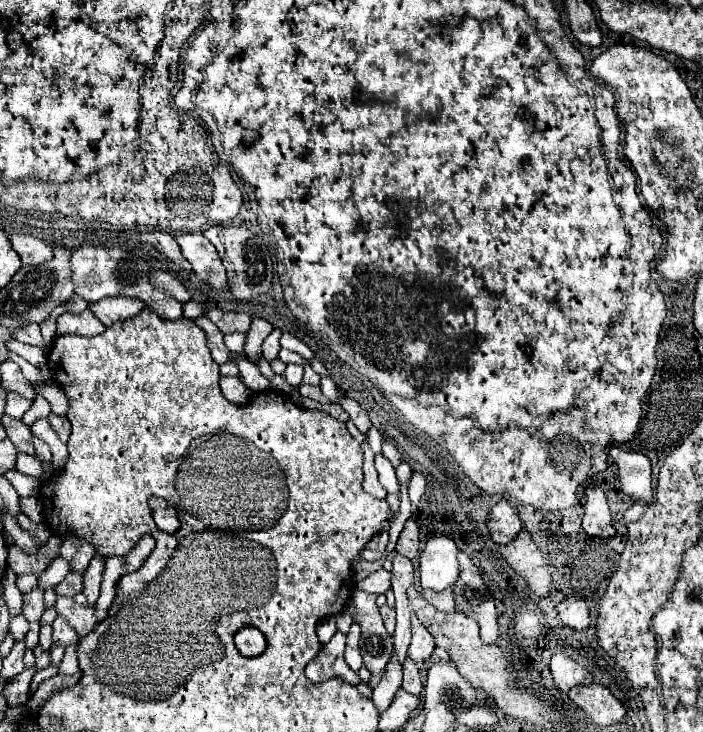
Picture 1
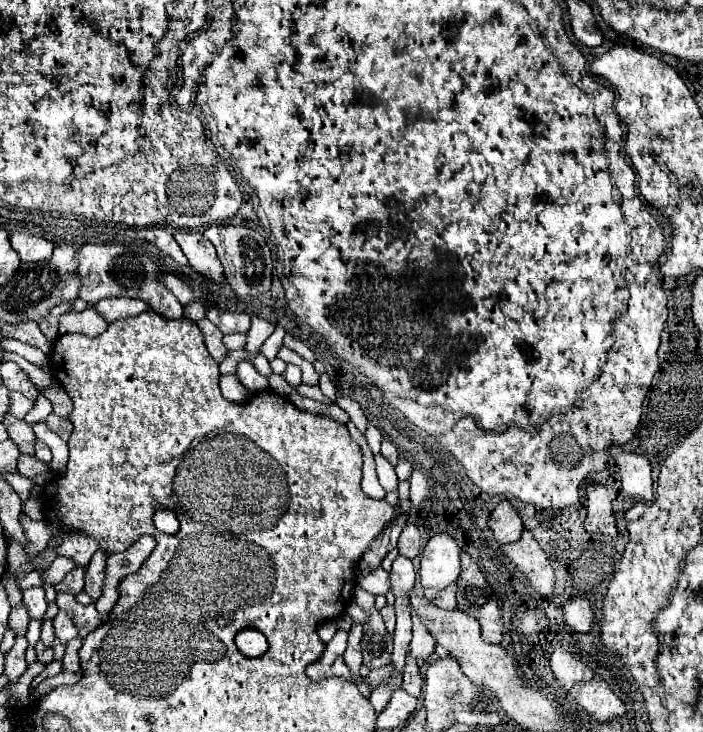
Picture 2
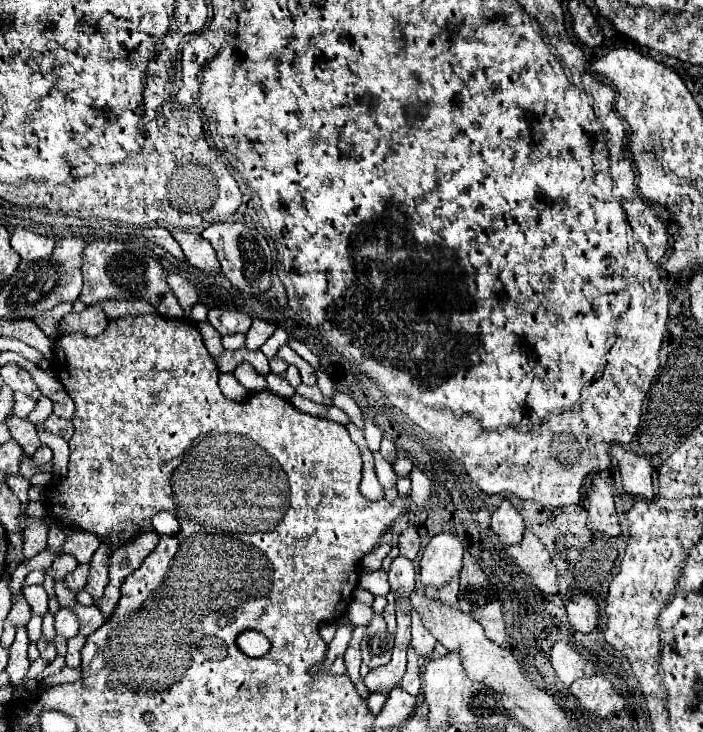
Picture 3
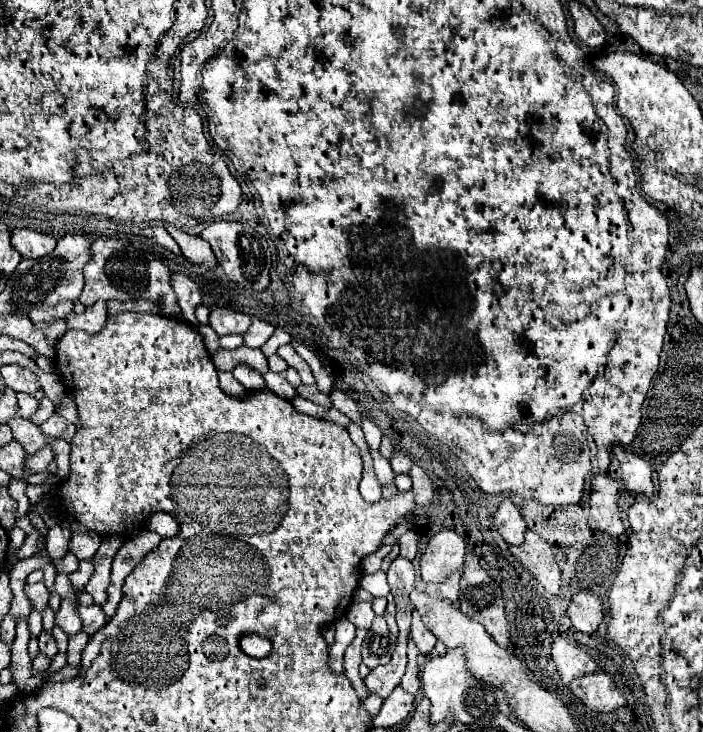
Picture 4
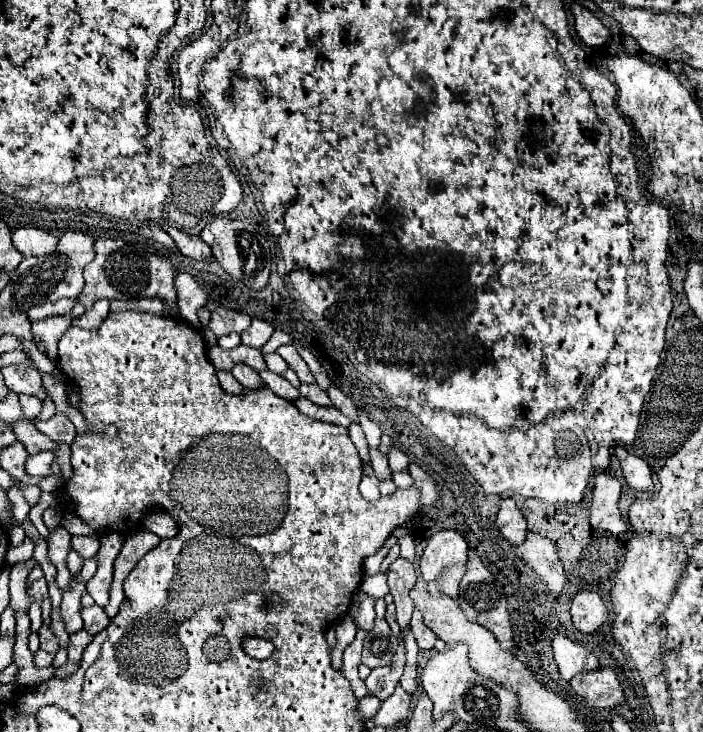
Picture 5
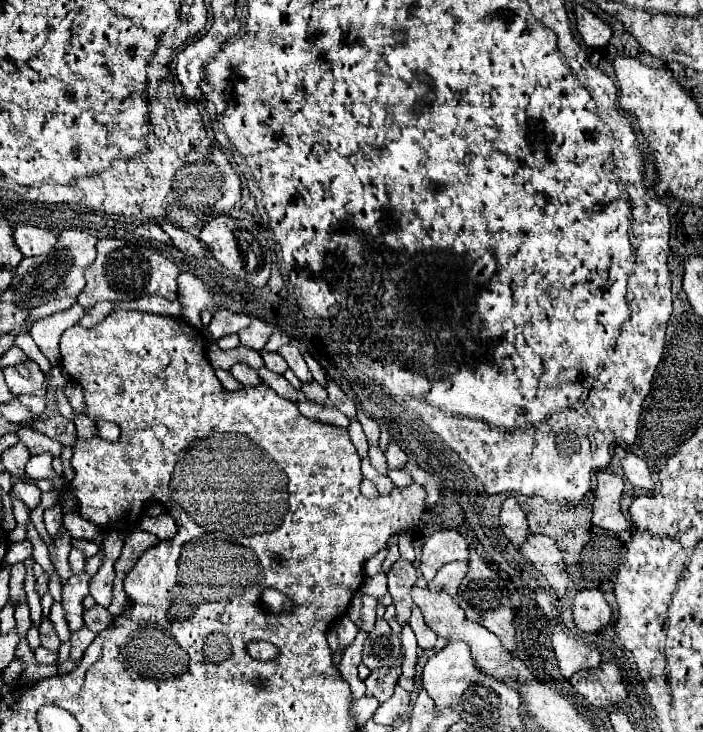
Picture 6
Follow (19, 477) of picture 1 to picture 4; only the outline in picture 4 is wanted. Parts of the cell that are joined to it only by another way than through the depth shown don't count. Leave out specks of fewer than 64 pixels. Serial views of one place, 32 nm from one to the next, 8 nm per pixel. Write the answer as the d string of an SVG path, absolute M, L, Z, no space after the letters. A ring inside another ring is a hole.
M12 478L10 484L8 484L8 490L10 490L12 498L14 498L18 504L22 504L22 502L30 502L28 496L26 496L26 486L28 486L26 480L16 480L16 478Z

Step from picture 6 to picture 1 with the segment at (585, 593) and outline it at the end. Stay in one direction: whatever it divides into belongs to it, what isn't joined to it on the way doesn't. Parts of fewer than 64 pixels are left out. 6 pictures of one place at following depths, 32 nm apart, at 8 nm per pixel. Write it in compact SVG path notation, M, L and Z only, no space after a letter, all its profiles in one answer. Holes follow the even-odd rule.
M566 598L556 606L558 618L564 626L574 630L588 630L590 624L590 610L588 604L580 598Z

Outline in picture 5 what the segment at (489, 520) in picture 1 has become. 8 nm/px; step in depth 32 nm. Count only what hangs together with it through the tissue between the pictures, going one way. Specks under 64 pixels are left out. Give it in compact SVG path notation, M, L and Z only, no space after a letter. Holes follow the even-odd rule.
M504 498L500 502L500 510L496 514L496 526L500 534L516 548L526 540L526 520L512 498Z

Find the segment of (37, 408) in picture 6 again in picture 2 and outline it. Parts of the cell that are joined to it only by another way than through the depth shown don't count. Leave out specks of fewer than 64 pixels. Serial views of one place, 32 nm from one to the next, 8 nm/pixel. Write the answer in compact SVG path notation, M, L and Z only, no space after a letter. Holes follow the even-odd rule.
M12 392L12 404L10 404L8 414L16 416L16 418L24 418L26 412L28 412L32 406L34 406L32 400L28 400L26 396L22 396L20 392Z

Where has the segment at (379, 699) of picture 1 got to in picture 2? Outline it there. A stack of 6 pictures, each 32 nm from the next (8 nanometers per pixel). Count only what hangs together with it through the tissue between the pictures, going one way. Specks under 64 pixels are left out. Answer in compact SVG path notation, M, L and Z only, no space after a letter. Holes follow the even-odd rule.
M392 672L392 680L388 680L388 684L380 684L380 688L372 690L370 702L376 708L376 712L382 712L386 708L388 700L392 698L392 692L400 686L400 682L402 682L402 674L400 672Z

